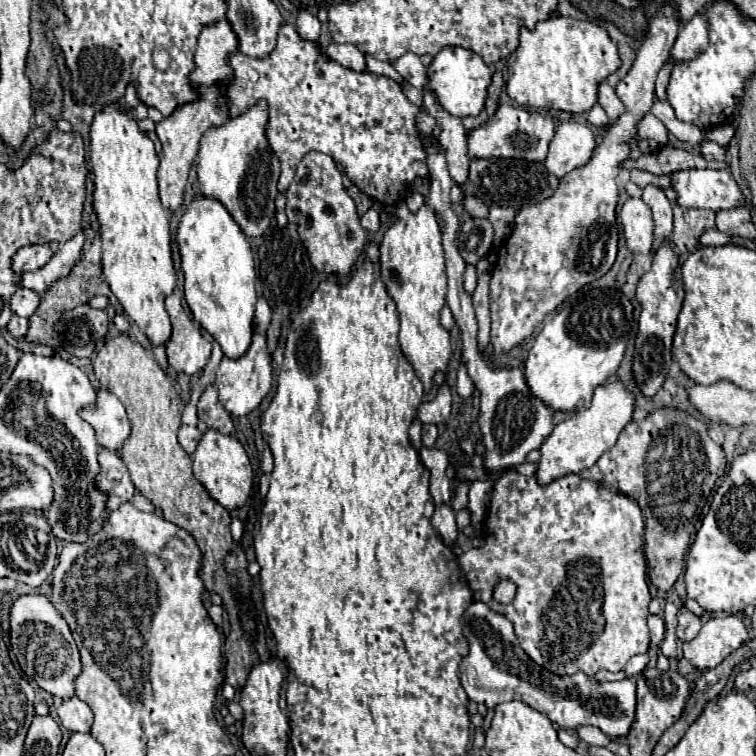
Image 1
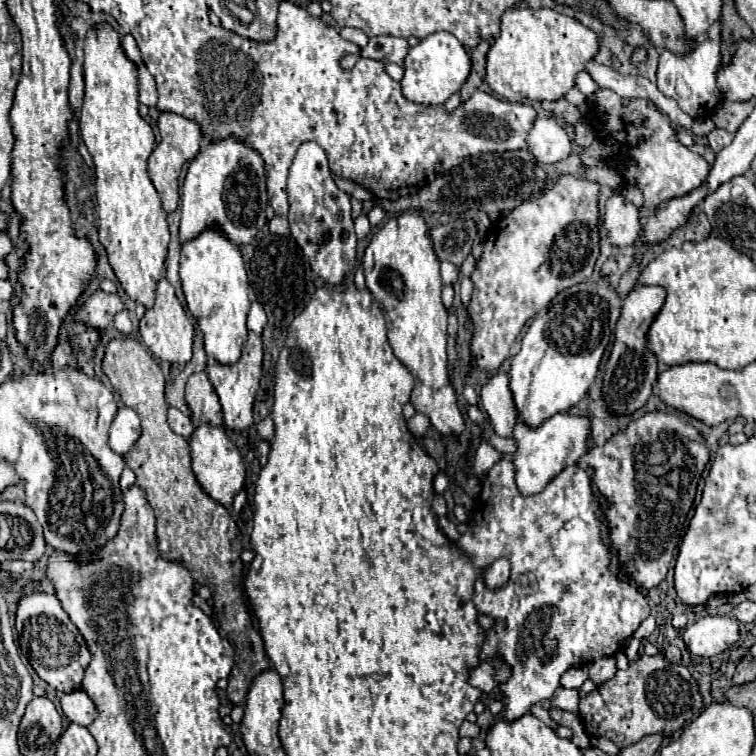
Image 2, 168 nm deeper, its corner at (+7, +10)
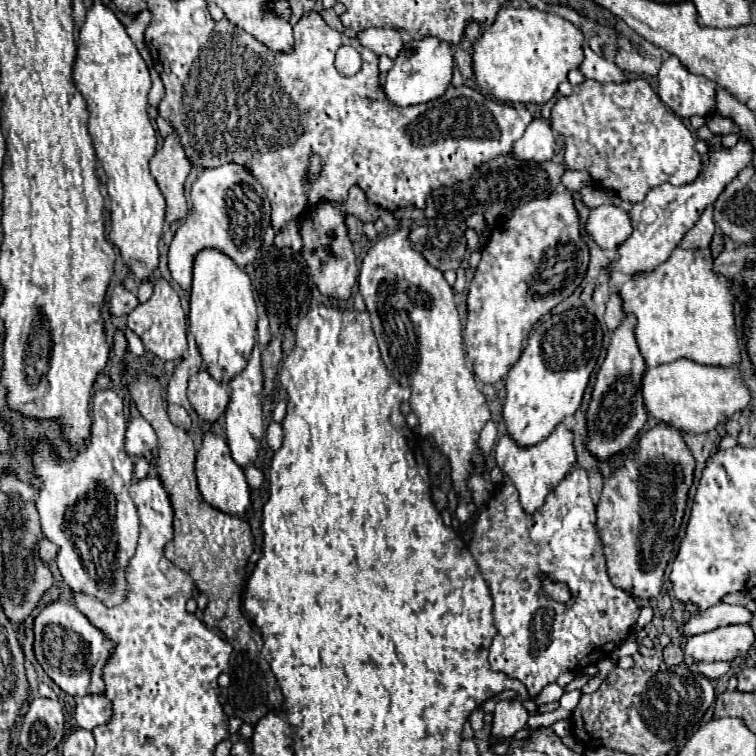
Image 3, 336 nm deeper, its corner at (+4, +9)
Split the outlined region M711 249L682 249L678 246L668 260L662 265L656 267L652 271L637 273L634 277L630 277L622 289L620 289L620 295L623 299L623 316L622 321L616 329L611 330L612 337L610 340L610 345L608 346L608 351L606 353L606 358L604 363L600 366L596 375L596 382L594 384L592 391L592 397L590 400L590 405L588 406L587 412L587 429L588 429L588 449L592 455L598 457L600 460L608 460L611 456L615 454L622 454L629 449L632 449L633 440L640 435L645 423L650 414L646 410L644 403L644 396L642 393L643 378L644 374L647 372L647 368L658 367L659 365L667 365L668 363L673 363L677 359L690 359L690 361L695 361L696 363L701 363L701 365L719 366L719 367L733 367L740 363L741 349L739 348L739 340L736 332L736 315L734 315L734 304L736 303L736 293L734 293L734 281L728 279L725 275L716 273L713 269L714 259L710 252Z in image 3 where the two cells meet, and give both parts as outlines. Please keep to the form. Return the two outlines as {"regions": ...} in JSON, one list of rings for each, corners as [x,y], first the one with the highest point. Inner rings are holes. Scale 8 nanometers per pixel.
{"regions":[[[[678,246],[665,263],[652,271],[635,274],[622,285],[619,293],[623,299],[623,313],[632,312],[636,315],[637,325],[634,333],[647,368],[667,365],[682,358],[701,365],[719,367],[733,367],[740,363],[741,349],[736,332],[736,315],[734,315],[736,283],[714,271],[714,259],[710,250],[709,248],[682,249]]],[[[630,312],[623,316],[616,329],[611,330],[612,337],[606,358],[596,375],[587,412],[587,445],[590,453],[600,460],[608,460],[615,454],[622,454],[632,449],[633,440],[640,435],[650,416],[642,393],[647,366],[635,337],[636,325],[636,315]]]]}

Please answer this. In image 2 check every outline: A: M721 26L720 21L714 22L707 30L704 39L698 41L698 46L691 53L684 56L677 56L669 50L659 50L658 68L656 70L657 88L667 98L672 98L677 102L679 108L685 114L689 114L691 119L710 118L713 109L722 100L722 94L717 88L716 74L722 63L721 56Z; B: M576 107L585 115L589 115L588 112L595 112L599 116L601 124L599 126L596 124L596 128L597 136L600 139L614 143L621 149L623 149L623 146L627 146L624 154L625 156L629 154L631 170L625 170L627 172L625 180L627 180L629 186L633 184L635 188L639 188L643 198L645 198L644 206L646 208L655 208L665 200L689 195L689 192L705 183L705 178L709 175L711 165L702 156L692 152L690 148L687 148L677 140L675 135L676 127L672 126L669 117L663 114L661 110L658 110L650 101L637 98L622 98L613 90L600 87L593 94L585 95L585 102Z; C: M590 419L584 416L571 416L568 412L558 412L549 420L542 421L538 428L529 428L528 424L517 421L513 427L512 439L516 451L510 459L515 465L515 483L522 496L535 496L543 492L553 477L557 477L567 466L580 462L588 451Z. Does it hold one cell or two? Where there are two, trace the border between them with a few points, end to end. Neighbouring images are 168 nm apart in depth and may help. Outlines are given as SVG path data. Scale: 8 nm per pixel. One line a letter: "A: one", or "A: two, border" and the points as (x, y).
A: one
B: one
C: one

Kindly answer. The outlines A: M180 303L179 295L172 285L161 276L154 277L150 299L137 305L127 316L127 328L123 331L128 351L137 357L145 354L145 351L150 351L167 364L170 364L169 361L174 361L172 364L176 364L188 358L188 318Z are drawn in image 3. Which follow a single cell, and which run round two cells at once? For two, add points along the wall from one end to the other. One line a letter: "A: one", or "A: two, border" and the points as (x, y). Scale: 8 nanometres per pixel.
A: two, border (127, 328), (139, 338), (146, 350)

